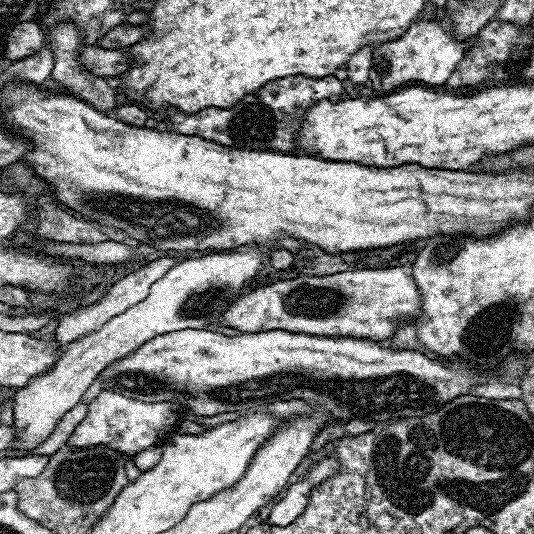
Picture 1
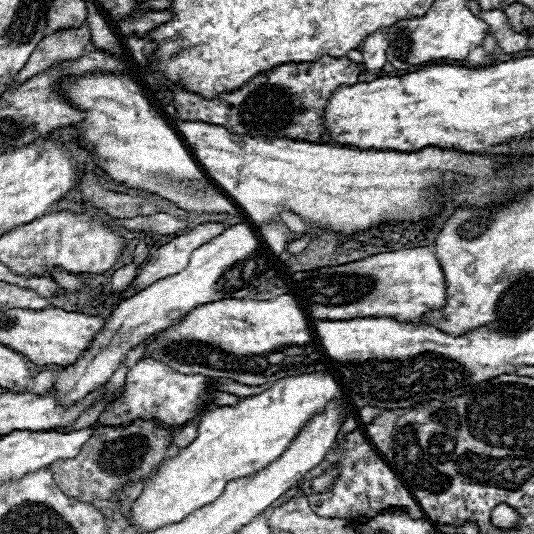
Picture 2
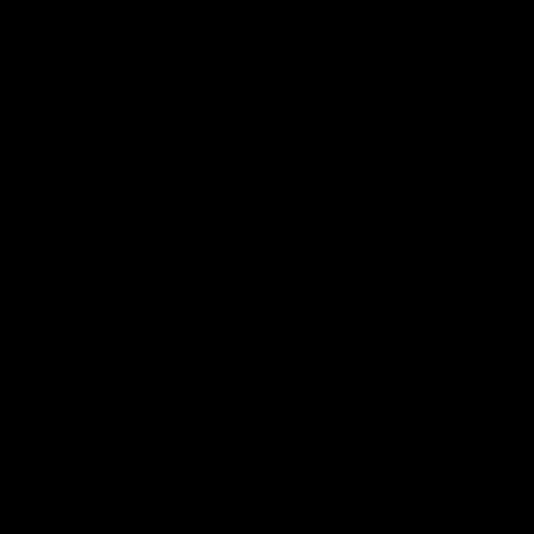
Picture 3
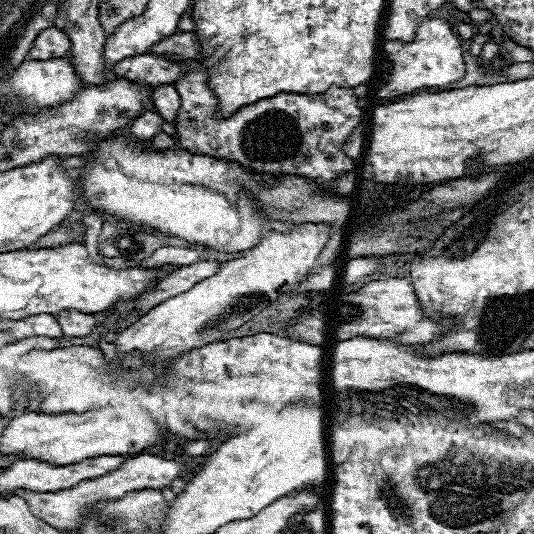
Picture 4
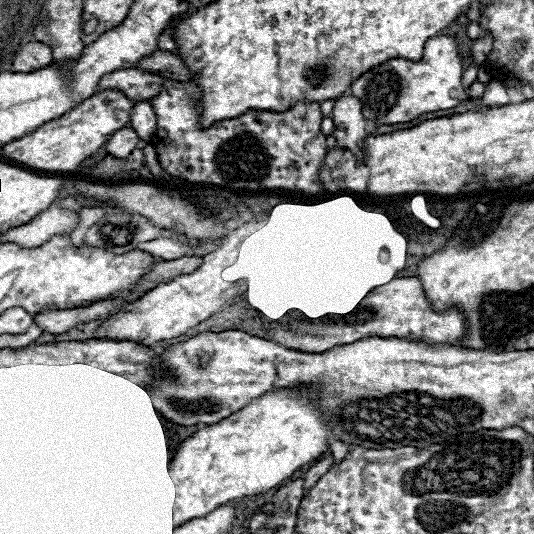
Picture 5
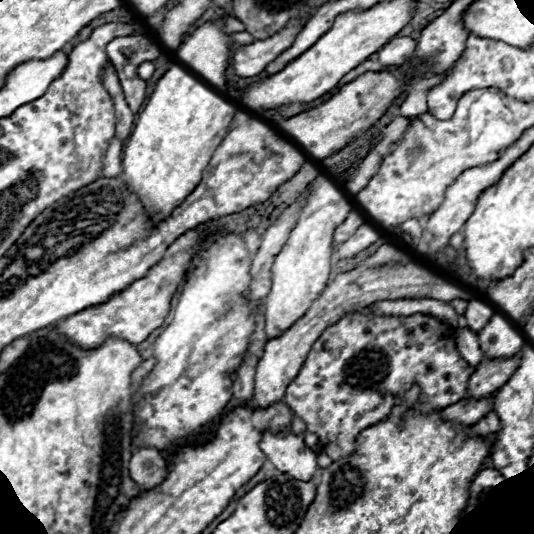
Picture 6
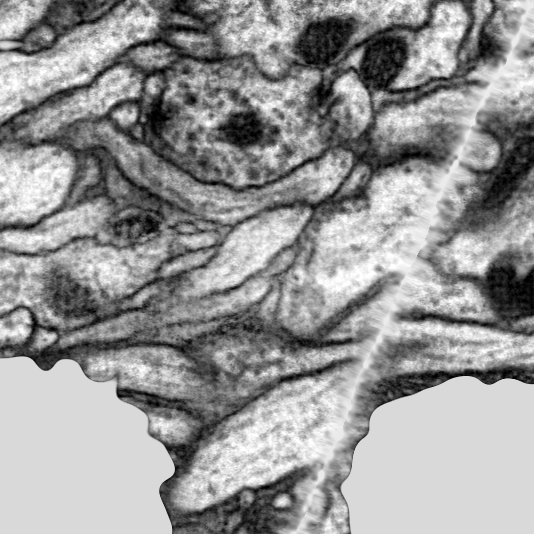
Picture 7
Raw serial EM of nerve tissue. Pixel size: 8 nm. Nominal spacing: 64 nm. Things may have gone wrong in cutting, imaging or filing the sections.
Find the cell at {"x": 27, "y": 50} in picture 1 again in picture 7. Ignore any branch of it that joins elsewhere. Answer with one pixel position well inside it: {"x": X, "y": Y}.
{"x": 42, "y": 38}

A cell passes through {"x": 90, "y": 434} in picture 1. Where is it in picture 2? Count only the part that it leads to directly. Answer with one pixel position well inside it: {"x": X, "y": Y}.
{"x": 152, "y": 390}

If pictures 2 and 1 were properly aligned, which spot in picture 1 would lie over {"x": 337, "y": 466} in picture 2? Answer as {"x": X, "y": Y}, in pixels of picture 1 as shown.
{"x": 295, "y": 498}

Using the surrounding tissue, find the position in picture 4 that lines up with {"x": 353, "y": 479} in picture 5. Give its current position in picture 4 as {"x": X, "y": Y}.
{"x": 367, "y": 474}

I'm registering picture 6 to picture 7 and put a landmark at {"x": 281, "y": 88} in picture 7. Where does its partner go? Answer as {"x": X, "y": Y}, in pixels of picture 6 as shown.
{"x": 357, "y": 425}

